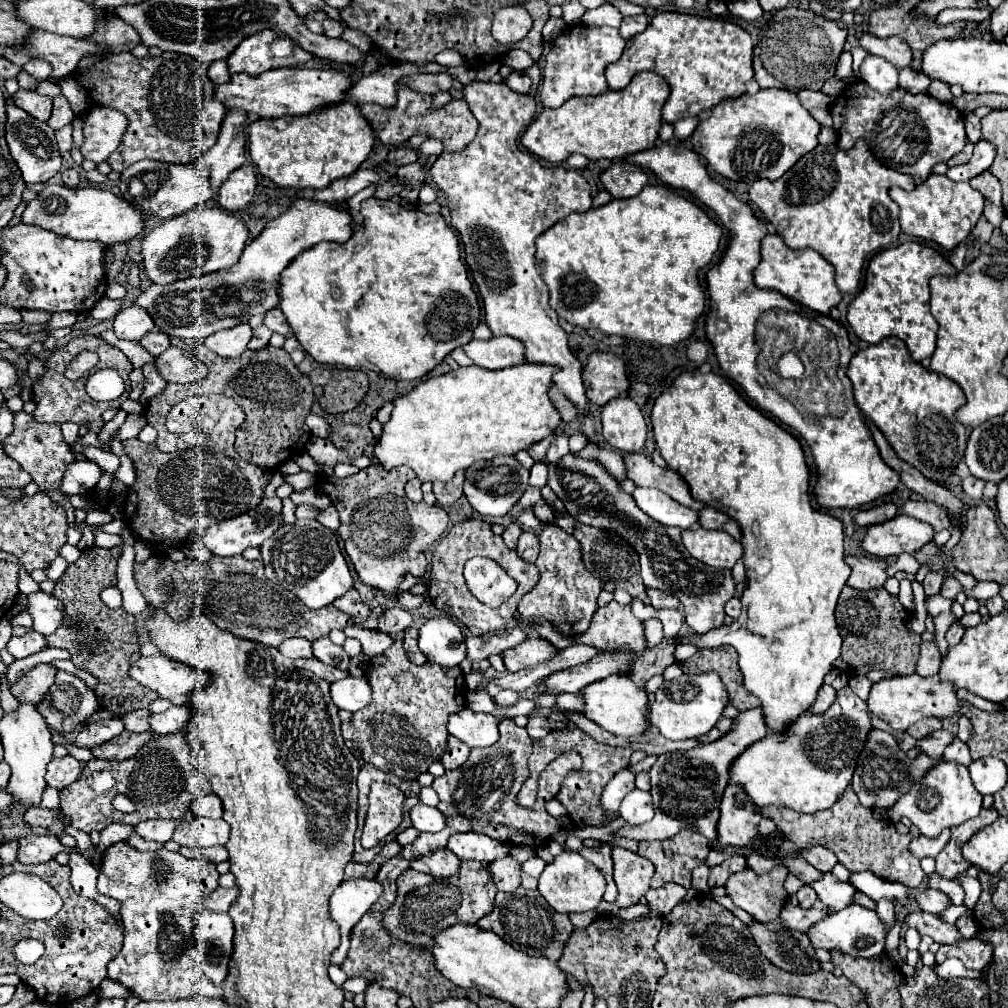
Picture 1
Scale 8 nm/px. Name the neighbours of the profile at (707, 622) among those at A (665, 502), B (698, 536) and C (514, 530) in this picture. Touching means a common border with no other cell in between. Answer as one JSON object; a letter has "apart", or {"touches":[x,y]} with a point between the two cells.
{"A":{"touches":[652,517]},"B":{"touches":[698,559]},"C":"apart"}

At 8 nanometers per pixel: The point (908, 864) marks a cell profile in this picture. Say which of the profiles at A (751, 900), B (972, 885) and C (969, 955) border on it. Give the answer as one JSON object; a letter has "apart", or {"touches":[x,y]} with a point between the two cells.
{"A":"apart","B":"apart","C":"apart"}

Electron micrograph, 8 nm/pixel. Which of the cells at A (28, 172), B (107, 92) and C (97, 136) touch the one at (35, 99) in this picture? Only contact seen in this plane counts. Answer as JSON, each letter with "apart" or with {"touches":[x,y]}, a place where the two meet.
{"A":{"touches":[28,113]},"B":"apart","C":"apart"}

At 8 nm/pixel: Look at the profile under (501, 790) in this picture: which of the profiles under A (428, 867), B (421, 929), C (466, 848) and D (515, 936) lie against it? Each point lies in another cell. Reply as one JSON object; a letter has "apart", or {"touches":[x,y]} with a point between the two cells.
{"A":{"touches":[425,854]},"B":{"touches":[396,889]},"C":{"touches":[479,833]},"D":"apart"}

